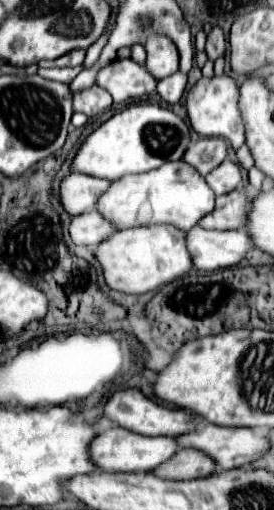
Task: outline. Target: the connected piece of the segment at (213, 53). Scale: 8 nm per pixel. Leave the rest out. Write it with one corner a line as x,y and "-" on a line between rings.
213,27
211,35
207,37
207,47
205,47
205,51
207,51
207,57
209,57
211,61
215,61
215,59
219,59
219,57
225,55
225,51
227,51
227,41
225,41
223,31
221,31
219,27

